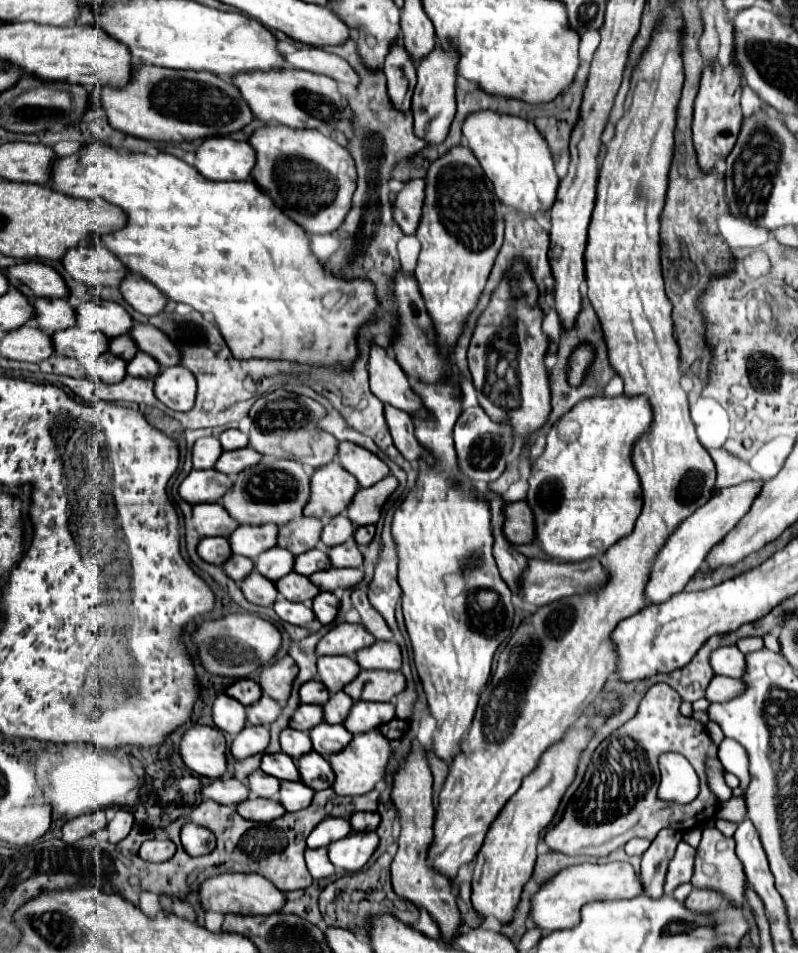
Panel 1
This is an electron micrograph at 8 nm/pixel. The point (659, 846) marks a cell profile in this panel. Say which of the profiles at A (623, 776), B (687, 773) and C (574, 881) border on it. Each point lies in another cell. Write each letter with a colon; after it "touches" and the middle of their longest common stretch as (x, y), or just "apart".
A: touches (669, 828)
B: apart
C: touches (640, 882)

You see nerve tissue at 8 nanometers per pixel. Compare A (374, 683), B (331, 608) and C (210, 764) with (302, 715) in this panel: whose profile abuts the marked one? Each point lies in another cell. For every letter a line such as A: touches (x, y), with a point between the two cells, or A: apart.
A: apart
B: apart
C: apart

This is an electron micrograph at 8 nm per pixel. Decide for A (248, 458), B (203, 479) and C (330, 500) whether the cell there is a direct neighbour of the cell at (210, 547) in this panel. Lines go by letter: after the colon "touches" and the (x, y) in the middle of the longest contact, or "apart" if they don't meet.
A: apart
B: apart
C: apart

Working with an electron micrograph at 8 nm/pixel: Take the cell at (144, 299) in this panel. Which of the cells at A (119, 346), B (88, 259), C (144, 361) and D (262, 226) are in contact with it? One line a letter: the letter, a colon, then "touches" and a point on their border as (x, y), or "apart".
A: apart
B: touches (123, 278)
C: apart
D: touches (150, 282)

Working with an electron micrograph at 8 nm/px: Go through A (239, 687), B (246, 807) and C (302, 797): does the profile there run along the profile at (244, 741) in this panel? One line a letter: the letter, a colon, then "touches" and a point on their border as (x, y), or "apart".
A: apart
B: apart
C: apart

